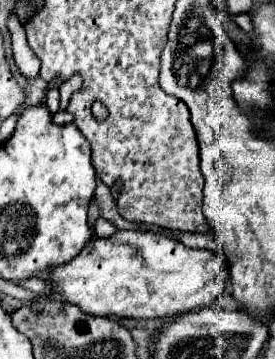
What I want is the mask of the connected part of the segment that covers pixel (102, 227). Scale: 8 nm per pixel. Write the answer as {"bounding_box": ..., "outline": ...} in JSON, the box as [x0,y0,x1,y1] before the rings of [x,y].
{"bounding_box":[94,217,116,237],"outline":[[[98,217],[94,223],[94,233],[96,233],[96,237],[110,237],[116,233],[116,227],[112,223],[108,223],[106,219]]]}

